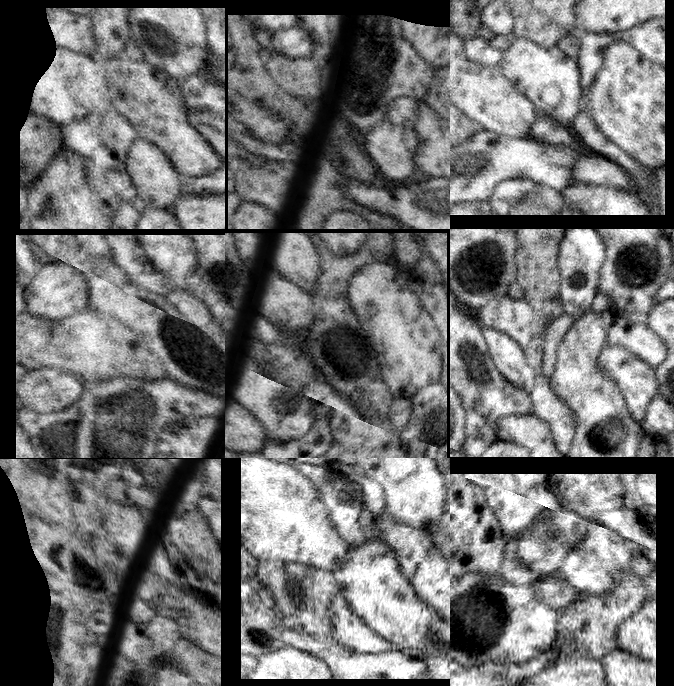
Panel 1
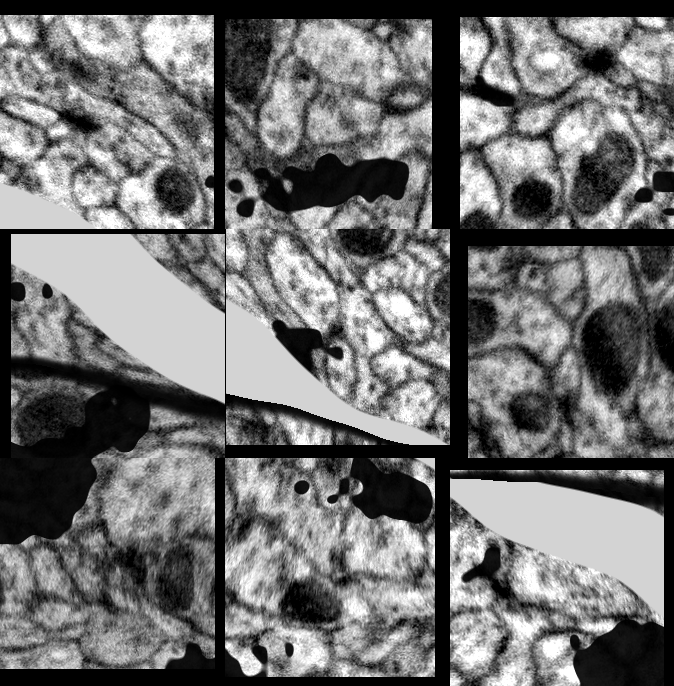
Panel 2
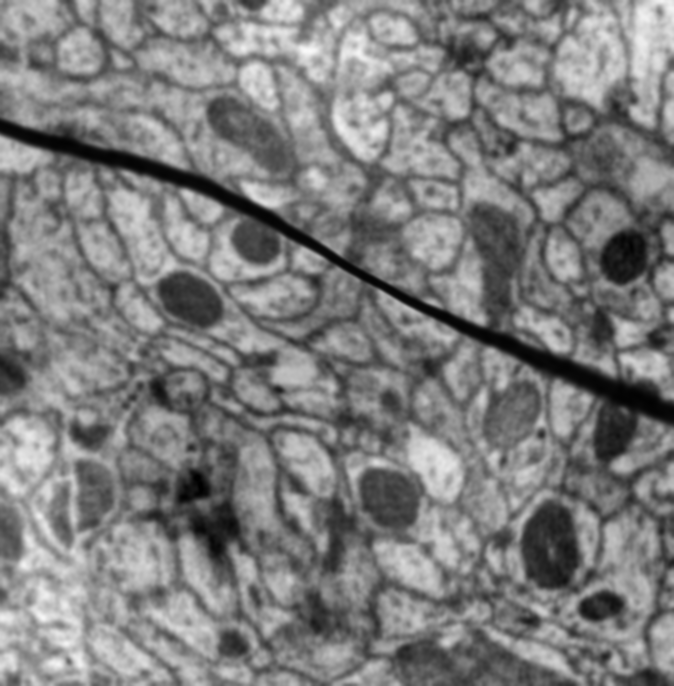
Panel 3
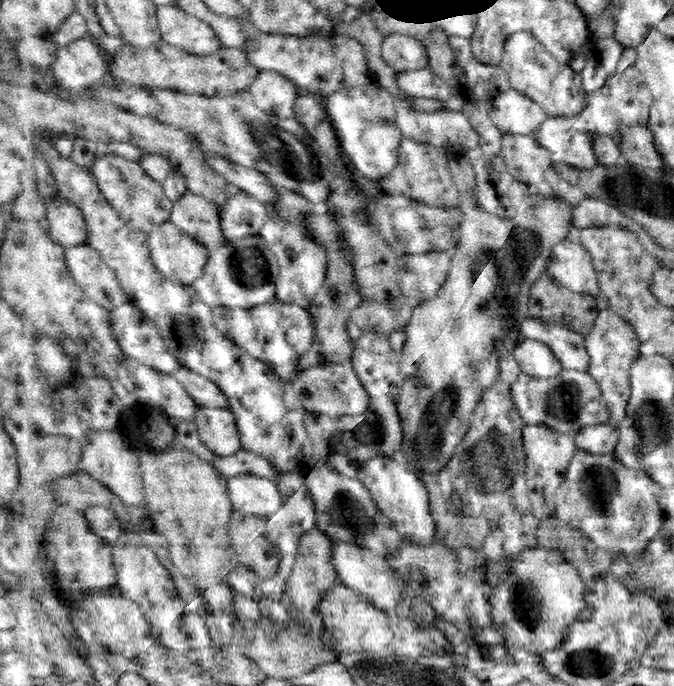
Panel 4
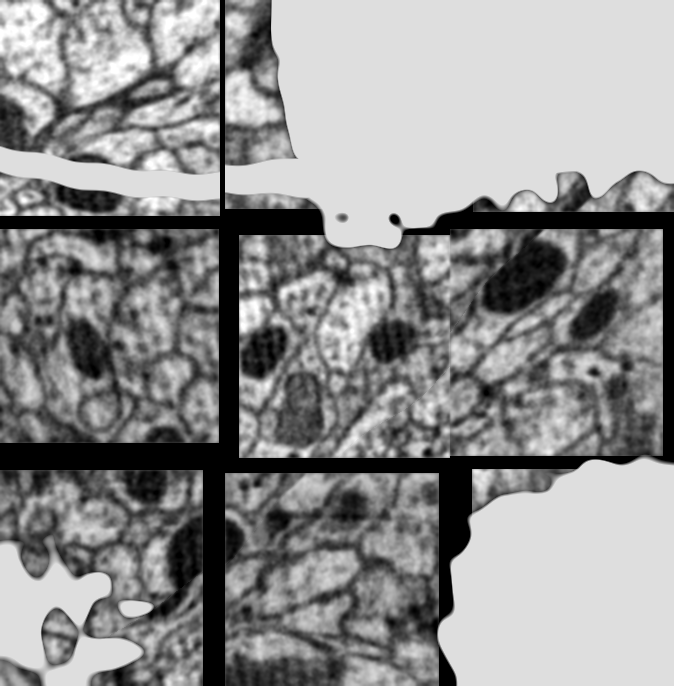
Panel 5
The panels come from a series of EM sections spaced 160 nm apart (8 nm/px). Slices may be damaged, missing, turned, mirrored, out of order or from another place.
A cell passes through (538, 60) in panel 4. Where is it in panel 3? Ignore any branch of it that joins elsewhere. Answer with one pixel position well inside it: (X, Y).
(511, 20)

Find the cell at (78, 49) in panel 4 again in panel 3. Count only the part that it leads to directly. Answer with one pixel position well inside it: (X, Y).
(82, 53)

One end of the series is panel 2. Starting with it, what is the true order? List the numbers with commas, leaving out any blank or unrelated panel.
2, 1, 5, 3, 4

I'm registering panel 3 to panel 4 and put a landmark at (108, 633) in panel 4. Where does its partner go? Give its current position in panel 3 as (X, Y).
(166, 620)

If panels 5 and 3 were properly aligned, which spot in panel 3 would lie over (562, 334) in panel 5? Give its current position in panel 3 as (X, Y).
(156, 356)

